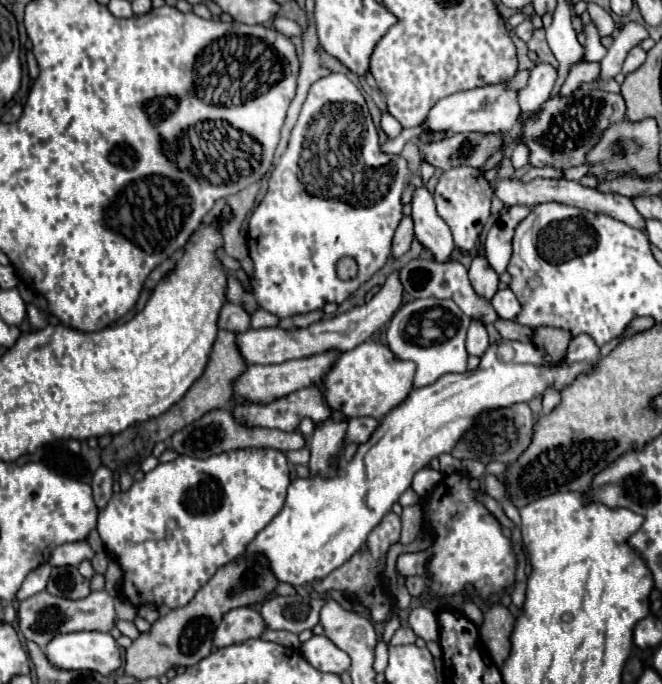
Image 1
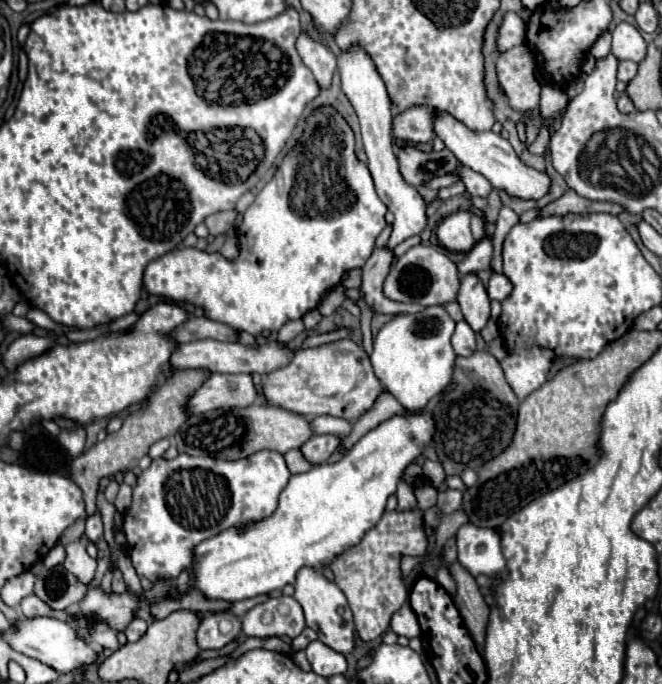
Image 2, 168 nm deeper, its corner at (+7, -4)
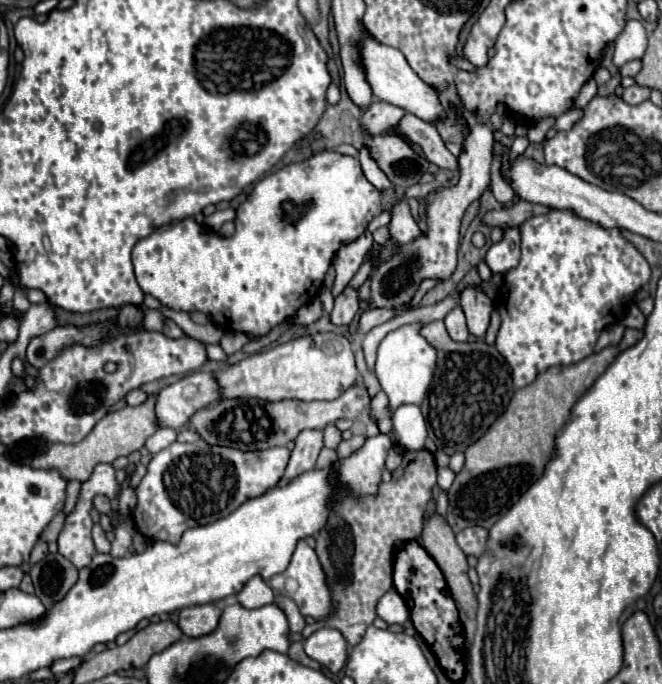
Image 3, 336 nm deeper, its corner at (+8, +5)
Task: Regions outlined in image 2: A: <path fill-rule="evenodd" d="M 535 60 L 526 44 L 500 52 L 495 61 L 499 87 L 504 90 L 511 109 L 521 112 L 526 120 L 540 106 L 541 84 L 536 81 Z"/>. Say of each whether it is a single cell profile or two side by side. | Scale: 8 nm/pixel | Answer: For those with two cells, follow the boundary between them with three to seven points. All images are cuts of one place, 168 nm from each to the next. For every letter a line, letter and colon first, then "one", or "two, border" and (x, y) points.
A: one

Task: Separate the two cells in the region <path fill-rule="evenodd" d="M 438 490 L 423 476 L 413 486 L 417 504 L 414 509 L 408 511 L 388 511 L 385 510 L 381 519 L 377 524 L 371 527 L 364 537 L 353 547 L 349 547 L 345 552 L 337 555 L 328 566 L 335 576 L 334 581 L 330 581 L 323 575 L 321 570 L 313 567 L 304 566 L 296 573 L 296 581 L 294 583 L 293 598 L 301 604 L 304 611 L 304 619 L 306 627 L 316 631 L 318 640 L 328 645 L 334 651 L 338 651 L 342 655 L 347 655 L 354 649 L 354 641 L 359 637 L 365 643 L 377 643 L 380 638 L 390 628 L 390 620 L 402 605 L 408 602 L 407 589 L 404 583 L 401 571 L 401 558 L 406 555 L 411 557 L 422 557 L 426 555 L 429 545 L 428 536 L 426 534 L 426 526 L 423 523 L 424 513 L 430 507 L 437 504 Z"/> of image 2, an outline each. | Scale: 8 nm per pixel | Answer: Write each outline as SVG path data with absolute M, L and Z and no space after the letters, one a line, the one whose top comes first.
M421 476L419 481L413 486L415 497L417 497L417 507L408 511L397 511L396 508L393 511L385 510L381 519L365 533L357 545L349 547L345 552L337 555L331 563L328 563L328 566L331 568L330 570L333 571L335 576L334 583L336 583L339 589L342 589L342 593L347 597L353 614L356 636L365 643L371 642L375 644L380 641L380 638L390 628L390 620L393 613L408 602L407 589L405 589L404 579L401 577L401 558L406 555L411 557L426 555L429 540L423 518L425 511L437 504L438 490Z
M304 566L296 573L293 598L301 604L304 611L306 627L316 631L318 640L328 645L334 651L347 655L354 649L356 639L353 614L347 597L342 593L334 581L330 581L321 570Z

